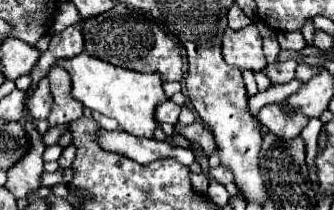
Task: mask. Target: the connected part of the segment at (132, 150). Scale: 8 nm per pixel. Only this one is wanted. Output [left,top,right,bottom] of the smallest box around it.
[96,129,194,165]

